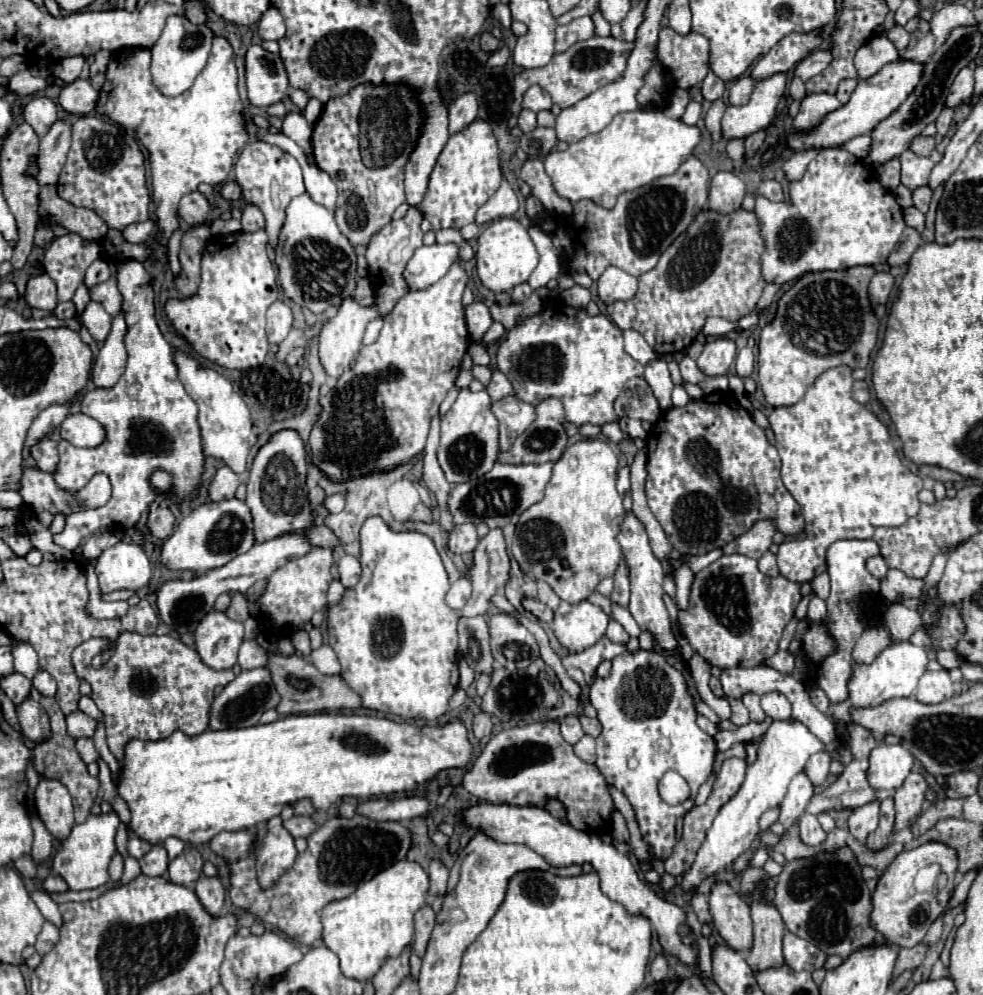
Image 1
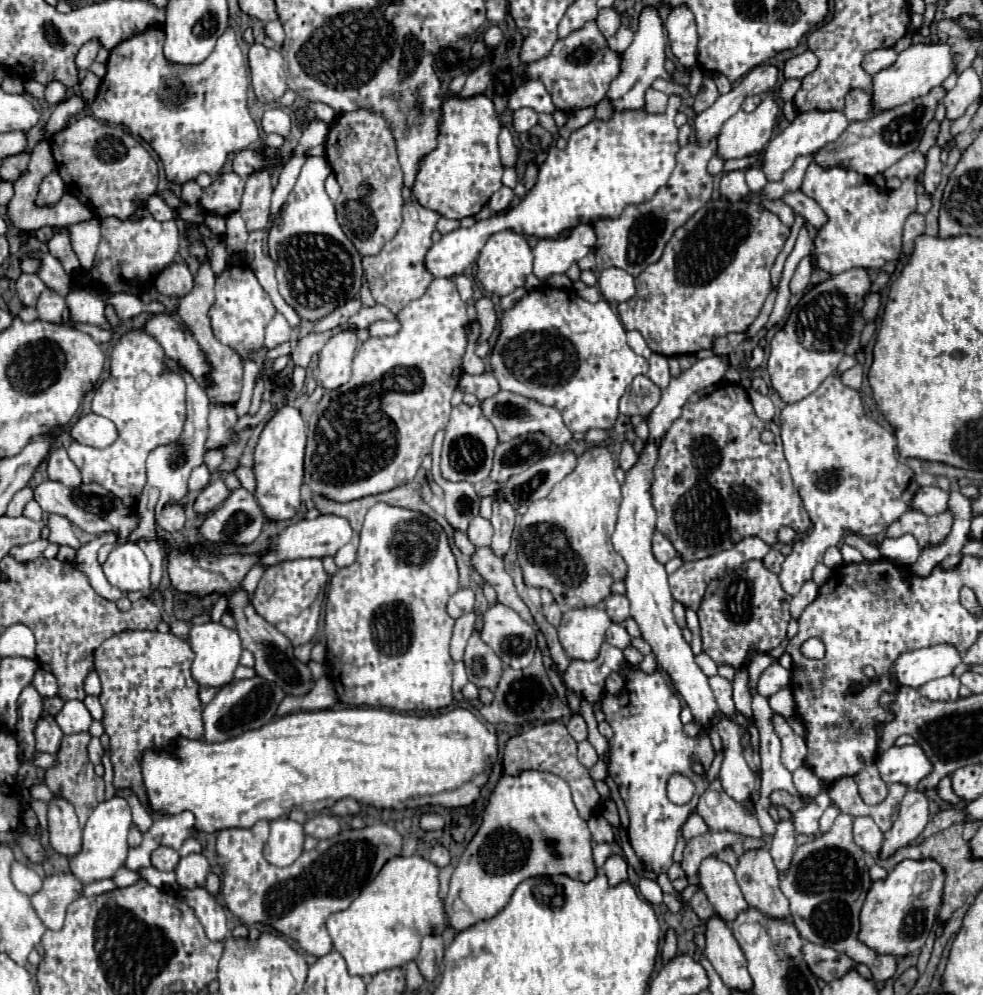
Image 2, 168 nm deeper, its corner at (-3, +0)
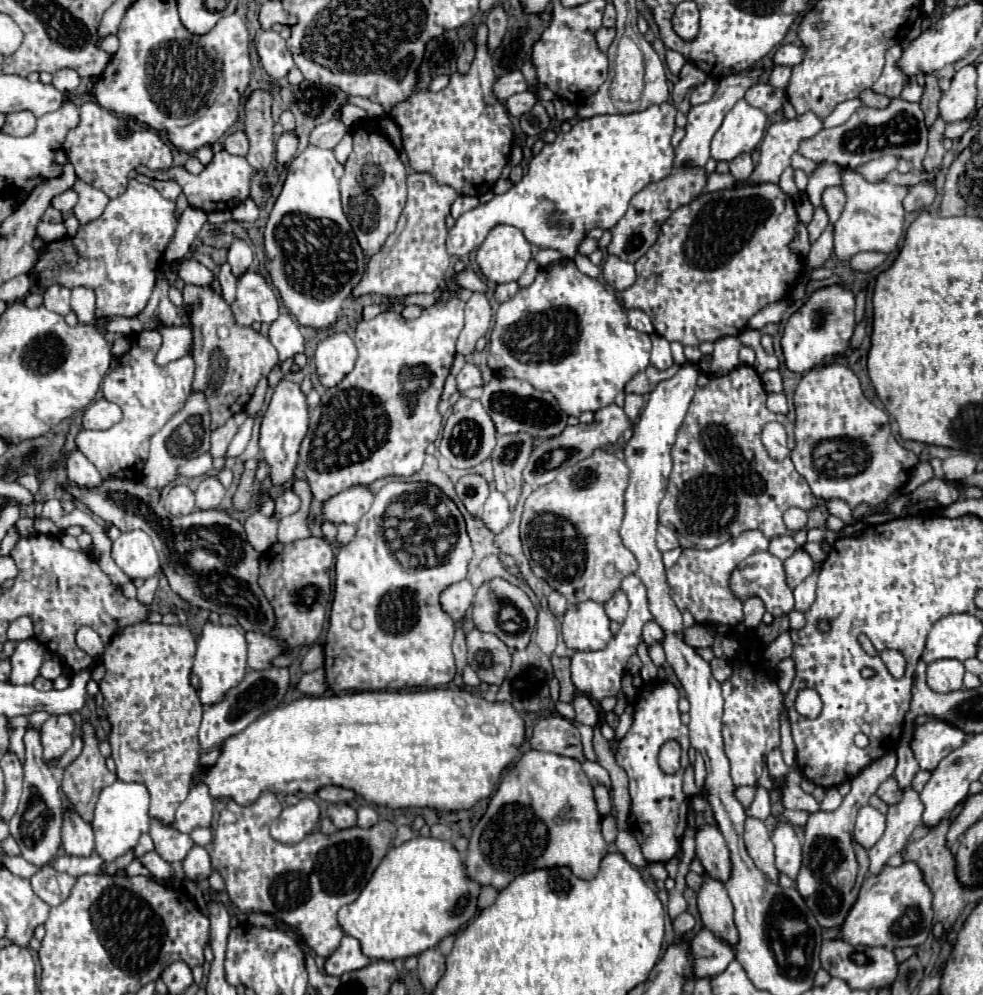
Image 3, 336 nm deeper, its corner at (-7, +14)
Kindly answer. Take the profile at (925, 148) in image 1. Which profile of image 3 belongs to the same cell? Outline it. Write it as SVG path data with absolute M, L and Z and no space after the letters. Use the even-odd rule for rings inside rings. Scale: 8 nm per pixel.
M924 75L924 83L926 83L926 91L920 99L920 105L924 109L926 115L926 125L932 127L932 123L938 117L938 101L940 101L940 89L938 89L938 79L934 75Z

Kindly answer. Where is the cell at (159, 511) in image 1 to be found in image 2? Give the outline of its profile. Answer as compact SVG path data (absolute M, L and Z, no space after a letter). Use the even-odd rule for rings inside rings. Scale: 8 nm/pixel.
M174 503L174 505L166 505L158 517L156 517L156 523L168 531L168 533L174 533L174 531L180 531L184 527L184 521L186 521L186 515L184 515L184 509L182 505Z

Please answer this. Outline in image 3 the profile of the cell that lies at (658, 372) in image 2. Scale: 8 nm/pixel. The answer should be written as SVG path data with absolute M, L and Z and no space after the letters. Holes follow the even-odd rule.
M652 333L650 339L652 339L652 345L654 345L652 357L650 357L650 365L654 365L660 371L670 369L674 365L672 363L672 353L670 353L670 343L664 337L656 335L656 333Z

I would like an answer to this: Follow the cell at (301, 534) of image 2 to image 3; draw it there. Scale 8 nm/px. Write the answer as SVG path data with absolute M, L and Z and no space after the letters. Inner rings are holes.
M358 485L354 489L346 489L338 495L334 495L332 499L328 499L326 503L322 503L320 513L314 517L316 523L348 523L348 525L356 525L362 515L370 509L374 495L368 491L368 487Z

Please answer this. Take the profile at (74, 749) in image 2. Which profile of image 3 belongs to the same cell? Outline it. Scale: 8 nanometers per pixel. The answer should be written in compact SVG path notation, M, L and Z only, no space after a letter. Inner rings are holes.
M82 721L80 723L80 735L84 741L84 749L82 753L64 769L64 777L62 777L62 791L66 793L66 797L70 799L72 807L76 813L80 813L80 817L84 821L92 821L92 811L96 805L96 799L100 795L100 791L110 785L110 771L106 767L106 759L102 757L102 753L98 751L98 739L96 739L96 729L90 721Z

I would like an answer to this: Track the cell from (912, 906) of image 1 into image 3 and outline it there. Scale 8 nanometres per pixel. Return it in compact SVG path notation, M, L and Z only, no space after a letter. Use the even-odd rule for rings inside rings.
M904 861L900 867L884 867L878 875L866 877L860 895L846 917L846 925L838 931L838 937L852 945L870 947L918 947L932 931L932 891L924 883L924 873L914 861Z

